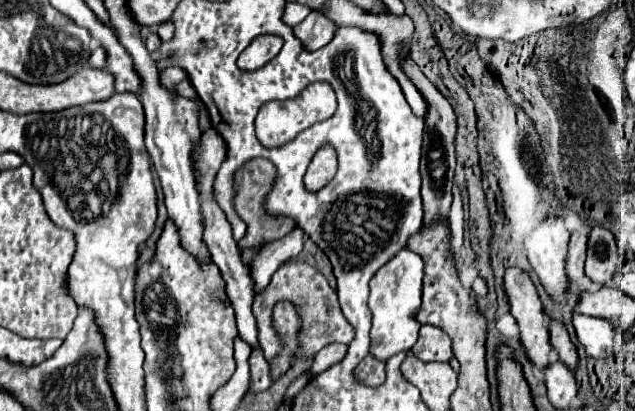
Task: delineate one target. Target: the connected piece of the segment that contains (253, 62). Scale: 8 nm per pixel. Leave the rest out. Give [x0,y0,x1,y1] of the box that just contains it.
[237,35,284,71]

